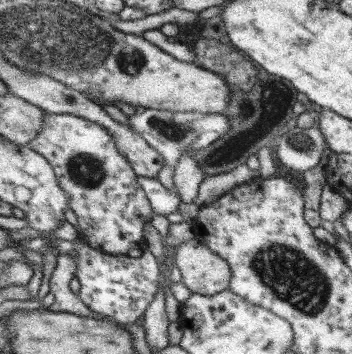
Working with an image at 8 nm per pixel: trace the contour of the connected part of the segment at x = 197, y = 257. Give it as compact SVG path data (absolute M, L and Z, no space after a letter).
M195 238L181 242L174 250L174 264L180 272L180 281L195 294L211 296L228 288L231 271L225 260L215 255L207 246L199 244Z

